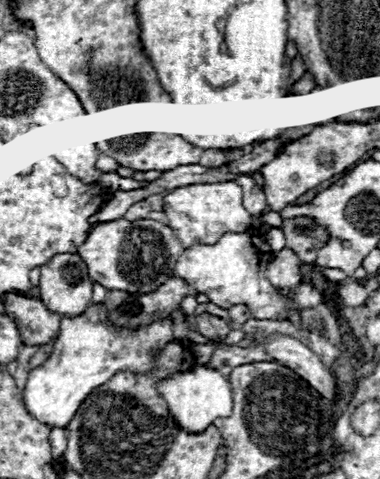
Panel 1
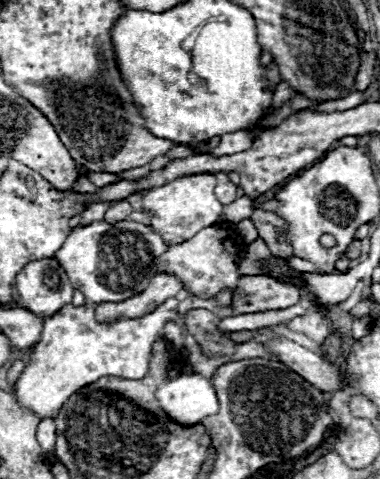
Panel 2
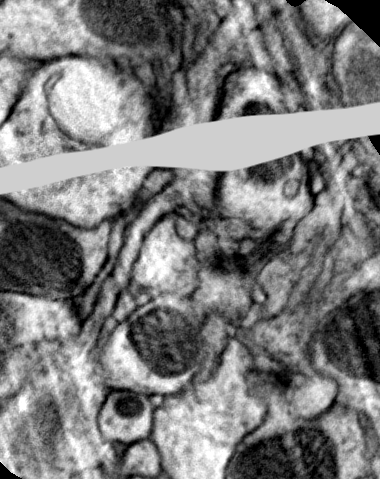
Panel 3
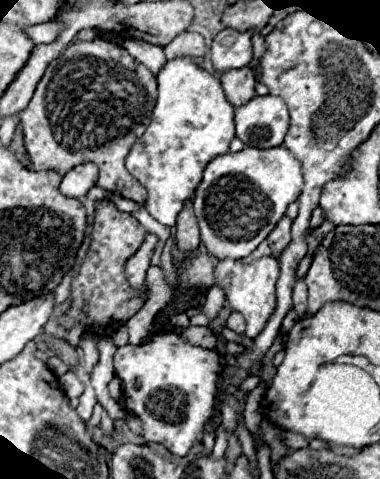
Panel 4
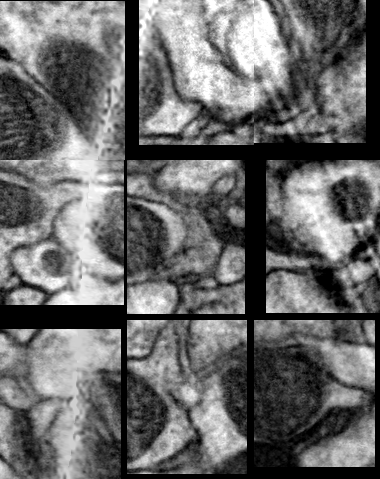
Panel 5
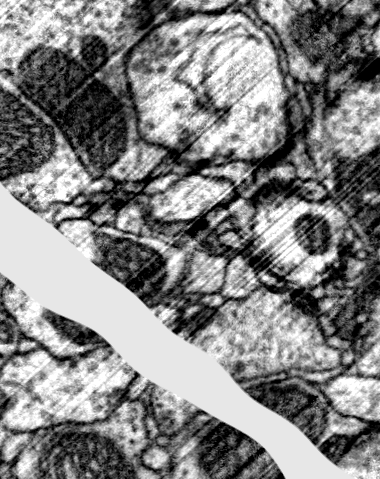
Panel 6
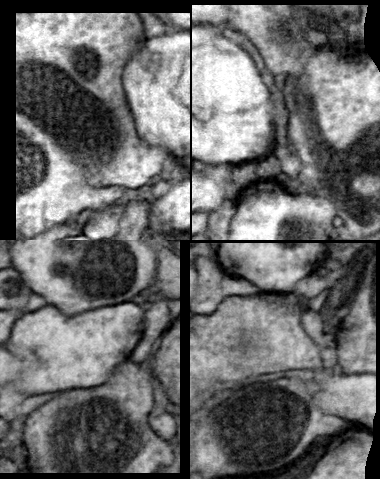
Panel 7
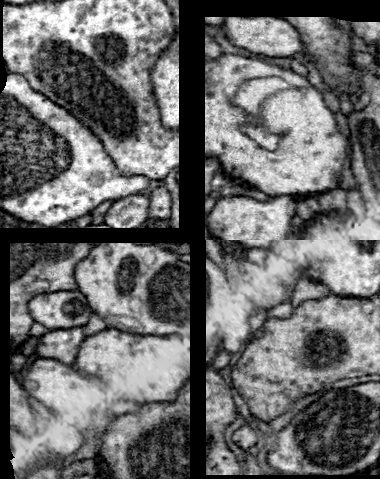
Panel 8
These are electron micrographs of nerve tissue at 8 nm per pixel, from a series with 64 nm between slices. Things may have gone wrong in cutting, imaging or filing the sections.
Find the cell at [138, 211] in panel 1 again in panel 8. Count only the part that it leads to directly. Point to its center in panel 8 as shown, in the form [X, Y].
[161, 203]

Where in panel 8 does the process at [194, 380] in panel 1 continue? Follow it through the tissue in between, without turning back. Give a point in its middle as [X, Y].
[246, 438]

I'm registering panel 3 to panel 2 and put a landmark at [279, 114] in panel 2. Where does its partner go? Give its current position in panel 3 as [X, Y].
[160, 97]

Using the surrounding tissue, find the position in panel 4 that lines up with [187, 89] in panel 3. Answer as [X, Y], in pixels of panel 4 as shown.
[248, 428]

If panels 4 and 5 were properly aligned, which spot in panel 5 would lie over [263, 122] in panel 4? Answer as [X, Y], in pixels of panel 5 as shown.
[44, 263]

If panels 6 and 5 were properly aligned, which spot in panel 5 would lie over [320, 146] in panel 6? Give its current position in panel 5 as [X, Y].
[330, 101]

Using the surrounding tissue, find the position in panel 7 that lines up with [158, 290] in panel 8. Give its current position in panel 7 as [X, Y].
[91, 265]

